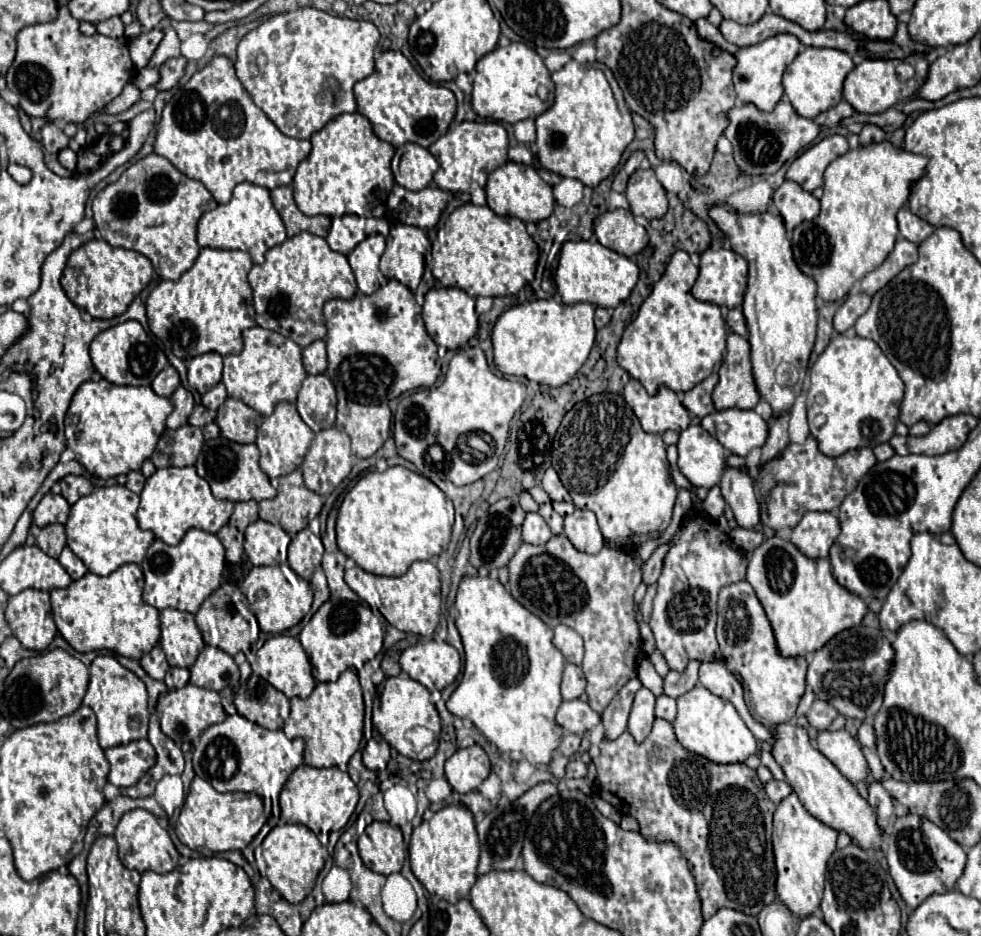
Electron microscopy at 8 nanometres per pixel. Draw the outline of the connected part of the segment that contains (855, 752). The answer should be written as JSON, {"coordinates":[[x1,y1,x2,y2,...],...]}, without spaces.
{"coordinates":[[820,731,816,737,818,743,818,751,830,759,838,771,852,783,866,779,866,771,868,771,868,763,862,755,862,747,860,743,846,731]]}

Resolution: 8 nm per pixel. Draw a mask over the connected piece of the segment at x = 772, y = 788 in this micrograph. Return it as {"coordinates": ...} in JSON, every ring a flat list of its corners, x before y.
{"coordinates":[[772,779,772,781,768,781,768,783,764,785,764,791,766,791,766,795,778,805,786,795,792,793,792,787,790,787,786,781,776,781,776,779]]}

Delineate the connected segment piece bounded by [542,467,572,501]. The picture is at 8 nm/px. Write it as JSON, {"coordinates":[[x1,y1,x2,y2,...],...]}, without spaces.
{"coordinates":[[552,467,546,471,546,475,542,479,542,489,550,495,552,501,572,501,570,499,570,493,564,489,558,473]]}

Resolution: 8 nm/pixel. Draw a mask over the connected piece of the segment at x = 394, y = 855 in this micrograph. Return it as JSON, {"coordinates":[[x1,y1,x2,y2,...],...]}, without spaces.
{"coordinates":[[372,821,357,841,360,857,376,873,398,873,406,859,402,831,392,823]]}

